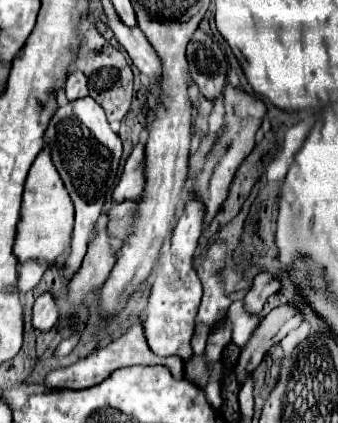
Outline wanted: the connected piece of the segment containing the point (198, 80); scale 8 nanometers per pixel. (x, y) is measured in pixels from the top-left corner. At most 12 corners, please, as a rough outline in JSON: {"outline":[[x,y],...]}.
{"outline":[[201,29],[187,45],[189,73],[199,91],[221,99],[227,59]]}

